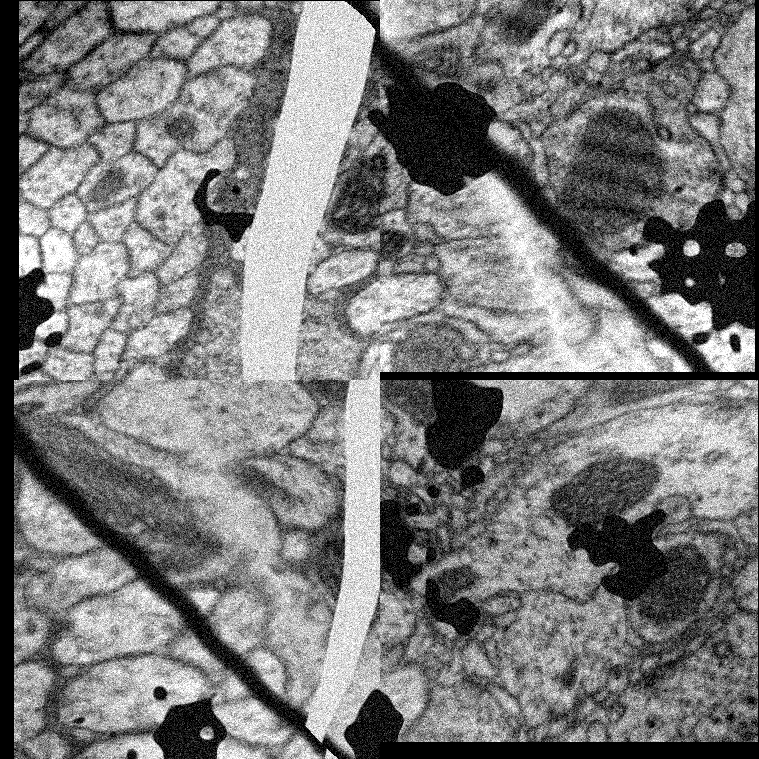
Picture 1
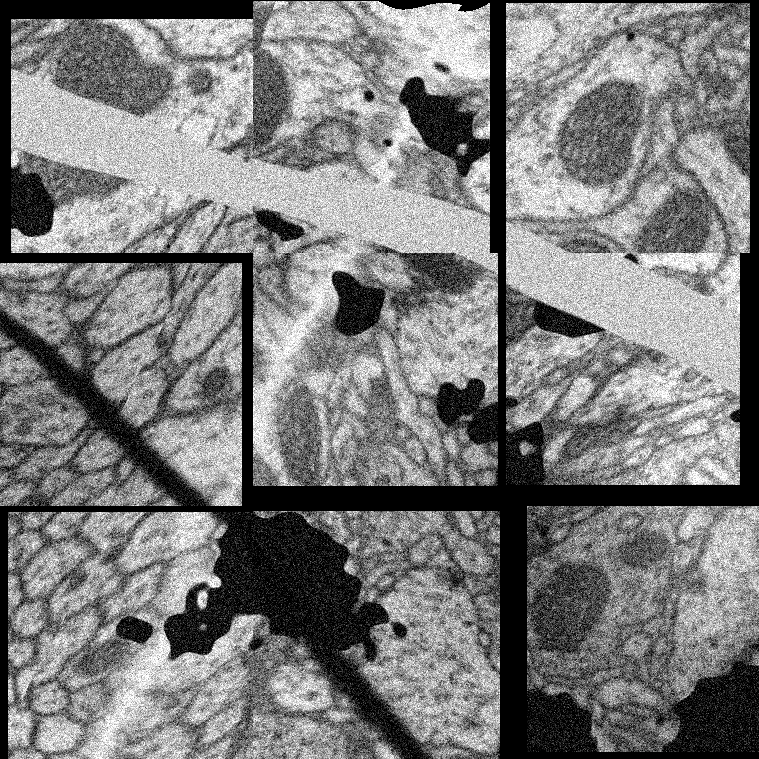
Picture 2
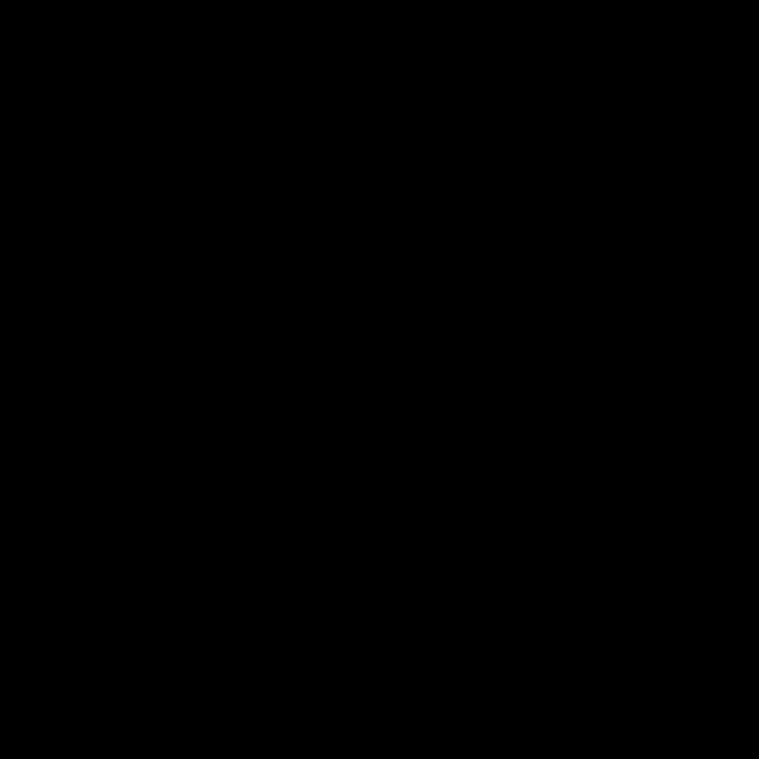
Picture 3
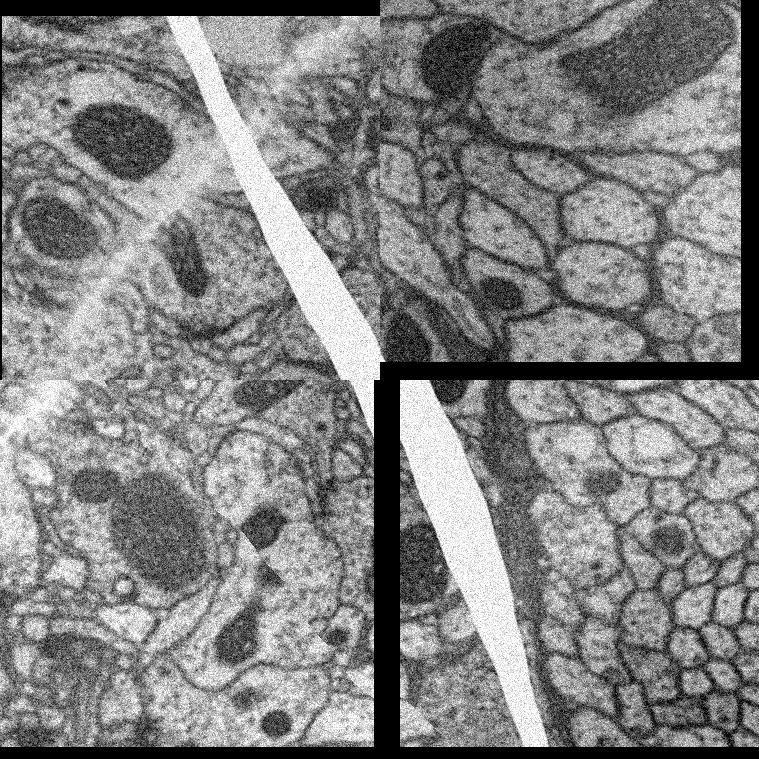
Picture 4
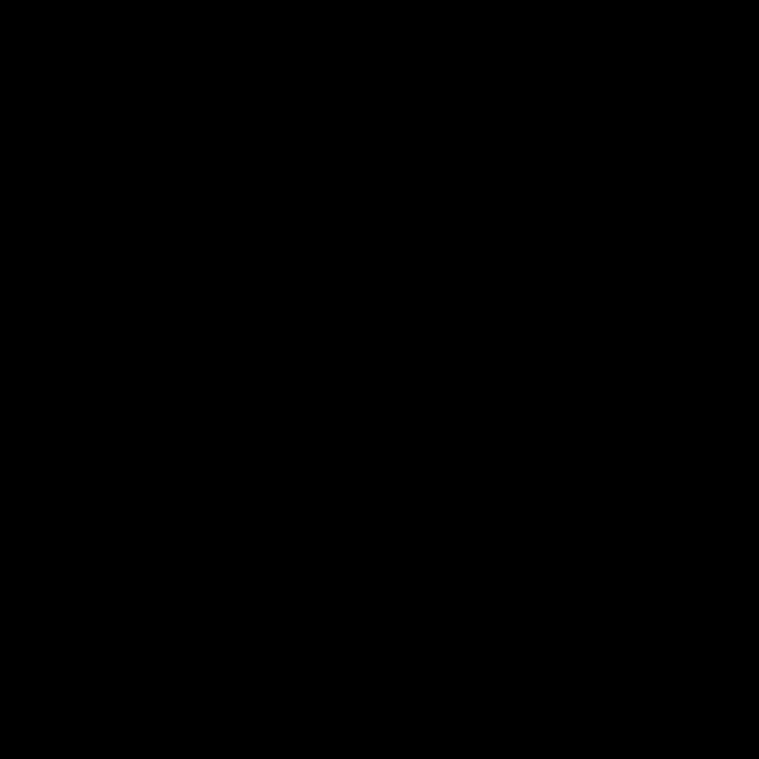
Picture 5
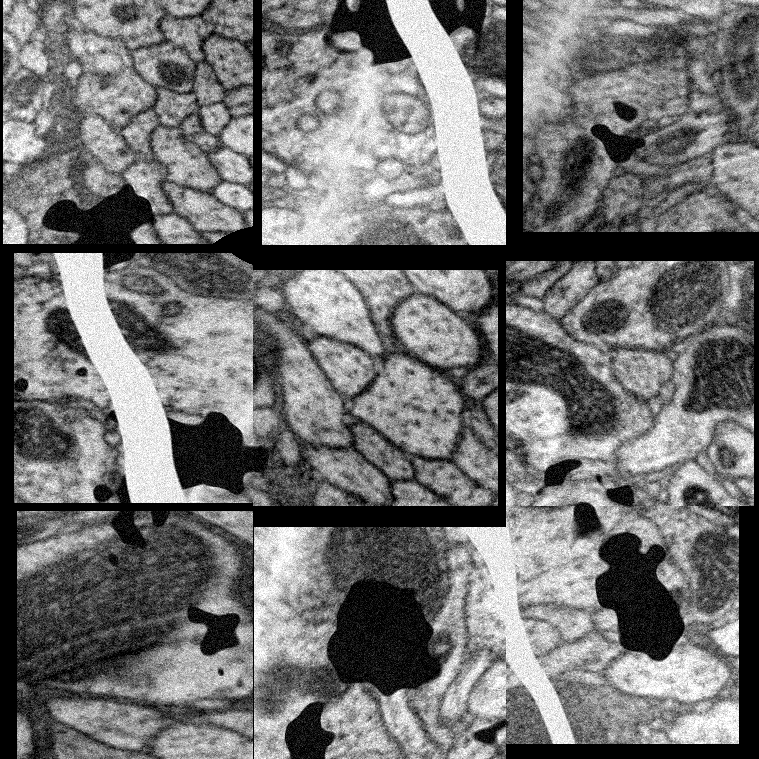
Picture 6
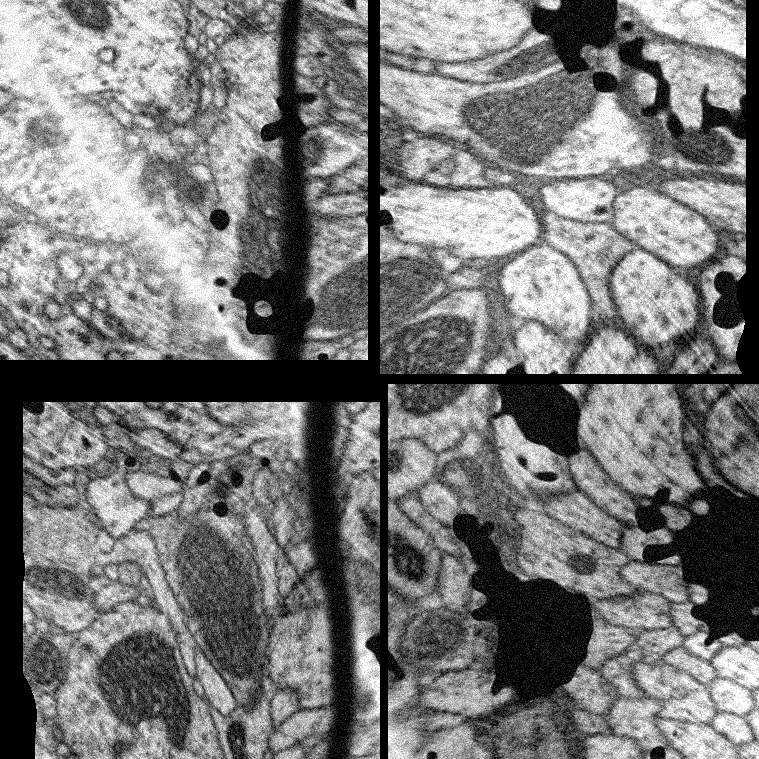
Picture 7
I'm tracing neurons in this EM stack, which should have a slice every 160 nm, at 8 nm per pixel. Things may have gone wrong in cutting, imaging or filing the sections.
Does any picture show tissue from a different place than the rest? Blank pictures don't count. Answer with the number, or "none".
none

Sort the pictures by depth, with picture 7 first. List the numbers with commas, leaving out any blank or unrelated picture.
7, 6, 1, 4, 2

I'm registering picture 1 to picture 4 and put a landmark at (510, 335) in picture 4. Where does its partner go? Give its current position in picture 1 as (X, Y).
(290, 754)

